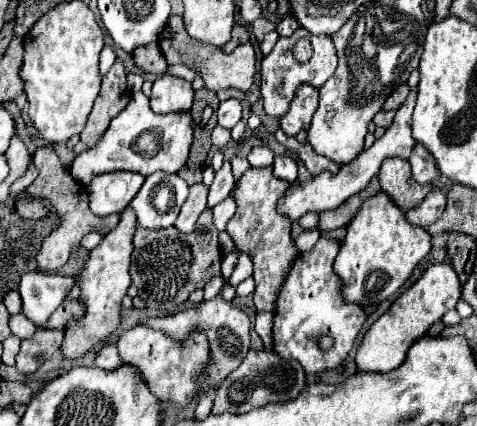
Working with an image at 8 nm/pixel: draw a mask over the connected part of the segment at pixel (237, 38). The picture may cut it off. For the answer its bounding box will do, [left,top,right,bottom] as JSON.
[222,25,249,53]

